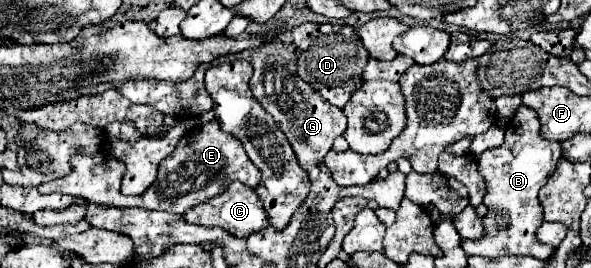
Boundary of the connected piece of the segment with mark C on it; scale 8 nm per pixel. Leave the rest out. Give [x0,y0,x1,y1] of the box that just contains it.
[184,182,268,238]

